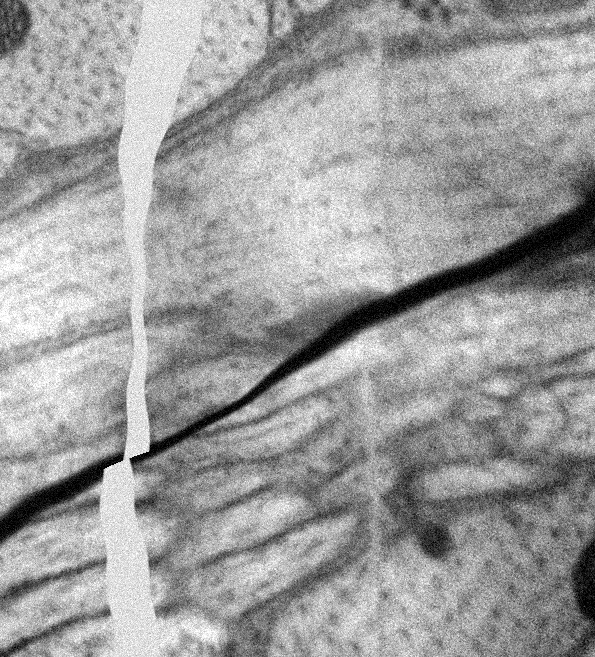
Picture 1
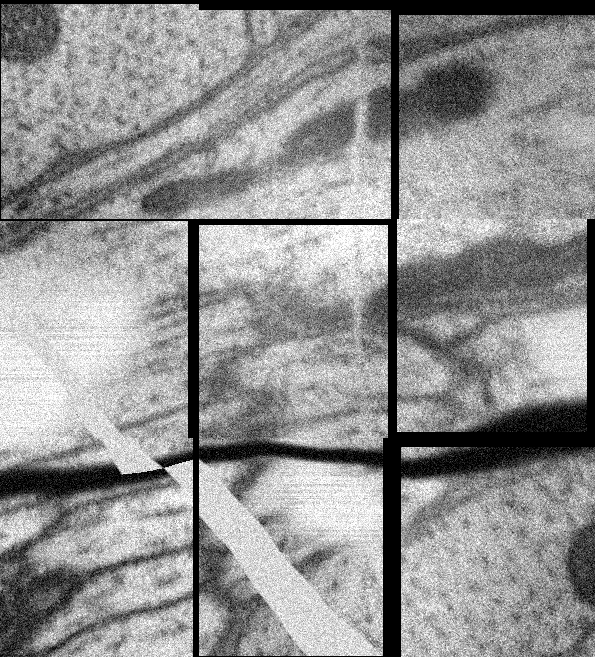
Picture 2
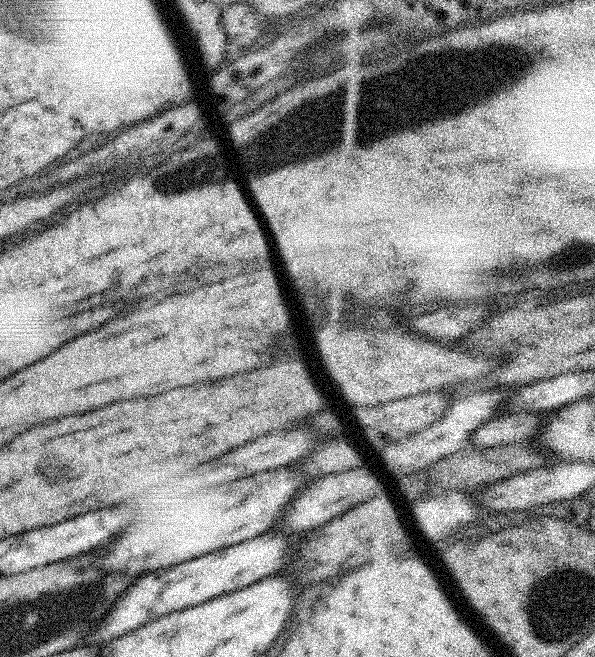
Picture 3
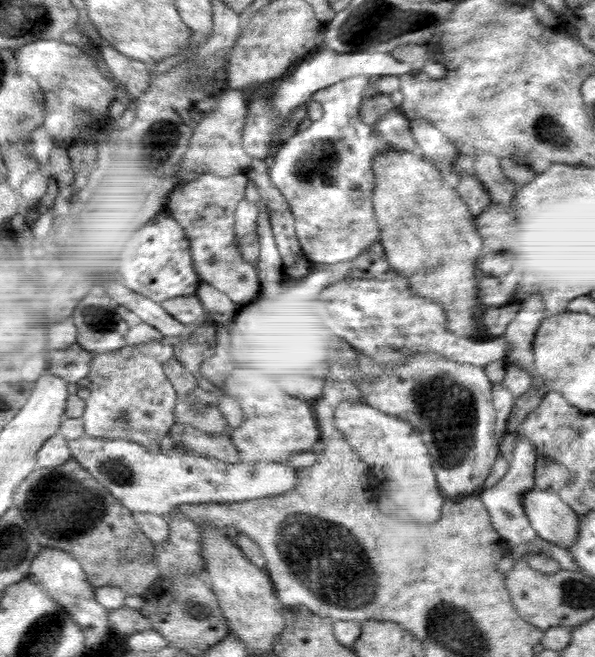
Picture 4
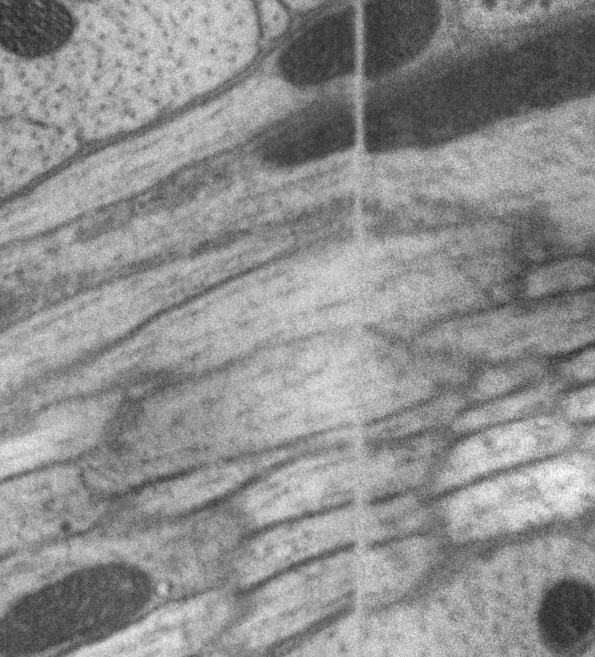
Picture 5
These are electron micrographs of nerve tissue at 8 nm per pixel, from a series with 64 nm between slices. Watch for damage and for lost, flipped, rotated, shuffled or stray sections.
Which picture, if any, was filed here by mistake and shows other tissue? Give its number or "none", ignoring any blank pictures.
4

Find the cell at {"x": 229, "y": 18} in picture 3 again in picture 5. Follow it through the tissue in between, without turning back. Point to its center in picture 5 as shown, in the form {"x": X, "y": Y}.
{"x": 275, "y": 20}

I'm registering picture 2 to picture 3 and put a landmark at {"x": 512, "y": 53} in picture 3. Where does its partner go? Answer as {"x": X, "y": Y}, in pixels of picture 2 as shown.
{"x": 530, "y": 65}

